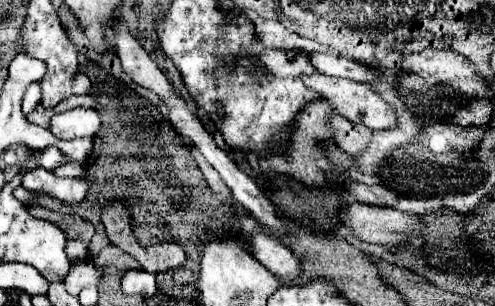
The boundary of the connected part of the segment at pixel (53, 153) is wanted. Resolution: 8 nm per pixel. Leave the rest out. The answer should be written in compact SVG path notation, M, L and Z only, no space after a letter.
M47 146L41 150L41 156L39 158L39 166L41 168L47 168L47 170L53 170L61 164L63 160L63 154L54 146Z

